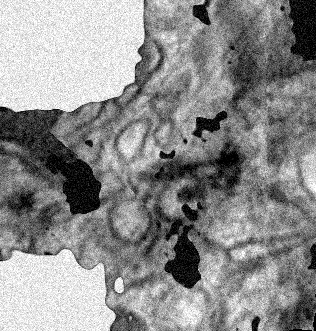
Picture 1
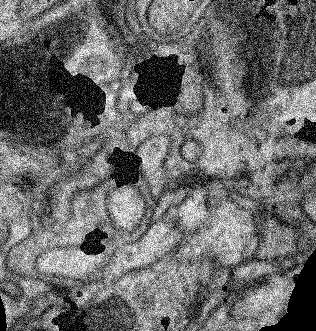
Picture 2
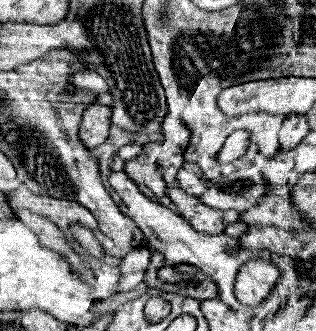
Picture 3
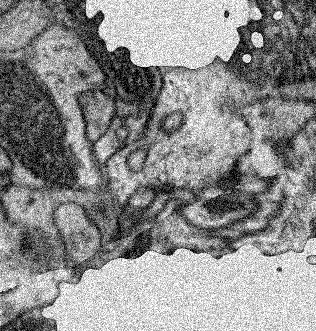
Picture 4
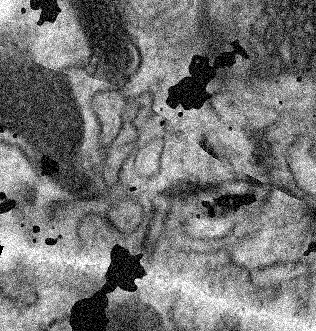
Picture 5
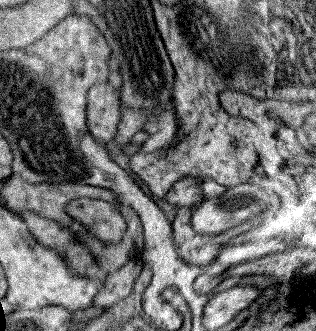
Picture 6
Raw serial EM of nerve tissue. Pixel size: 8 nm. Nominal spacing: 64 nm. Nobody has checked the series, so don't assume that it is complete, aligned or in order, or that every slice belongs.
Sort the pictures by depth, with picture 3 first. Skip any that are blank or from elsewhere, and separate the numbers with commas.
3, 6, 4, 5, 1, 2

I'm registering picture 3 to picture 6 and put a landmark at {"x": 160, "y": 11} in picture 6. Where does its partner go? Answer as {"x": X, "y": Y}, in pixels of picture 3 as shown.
{"x": 156, "y": 51}

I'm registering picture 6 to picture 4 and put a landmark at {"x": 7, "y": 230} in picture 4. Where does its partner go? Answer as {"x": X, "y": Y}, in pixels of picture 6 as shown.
{"x": 7, "y": 227}

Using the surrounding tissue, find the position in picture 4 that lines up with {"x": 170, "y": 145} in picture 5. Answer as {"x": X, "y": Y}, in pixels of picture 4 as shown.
{"x": 159, "y": 148}

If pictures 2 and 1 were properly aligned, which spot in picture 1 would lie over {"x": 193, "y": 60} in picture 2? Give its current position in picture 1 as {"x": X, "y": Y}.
{"x": 188, "y": 49}

